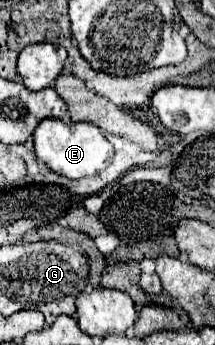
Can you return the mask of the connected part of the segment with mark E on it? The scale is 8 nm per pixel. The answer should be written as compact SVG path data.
M42 119L42 123L36 127L32 139L34 139L36 157L40 161L44 161L54 173L64 175L68 179L100 175L112 163L112 157L114 157L114 147L108 143L108 139L102 135L102 131L96 129L92 123Z

